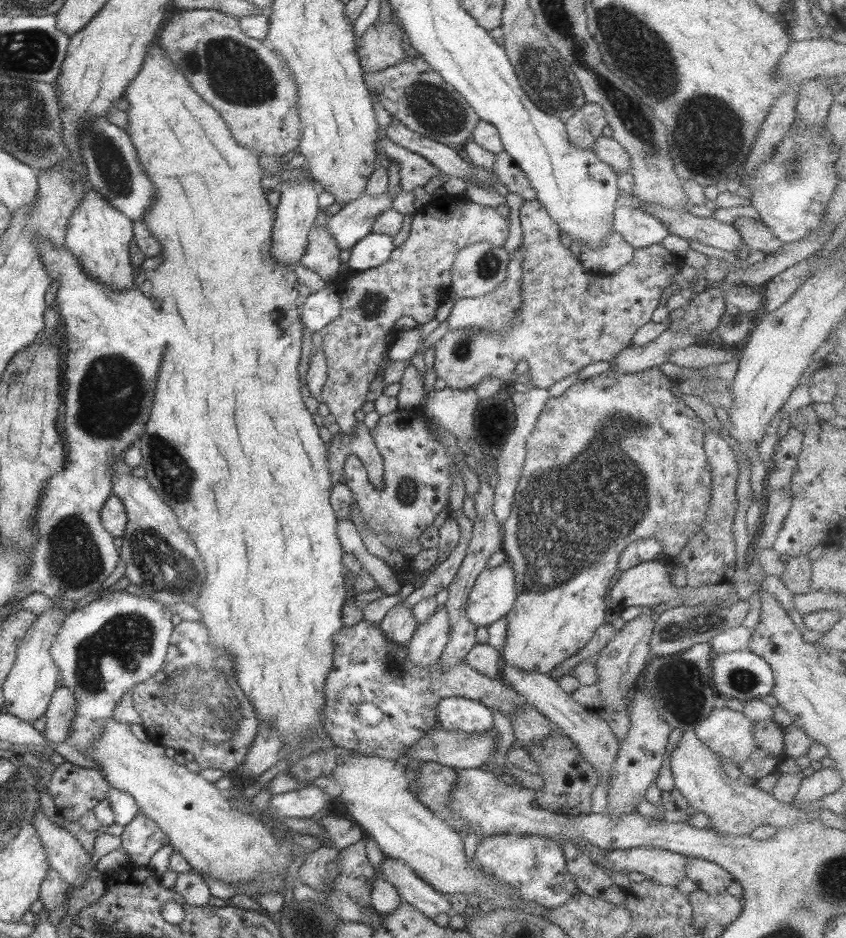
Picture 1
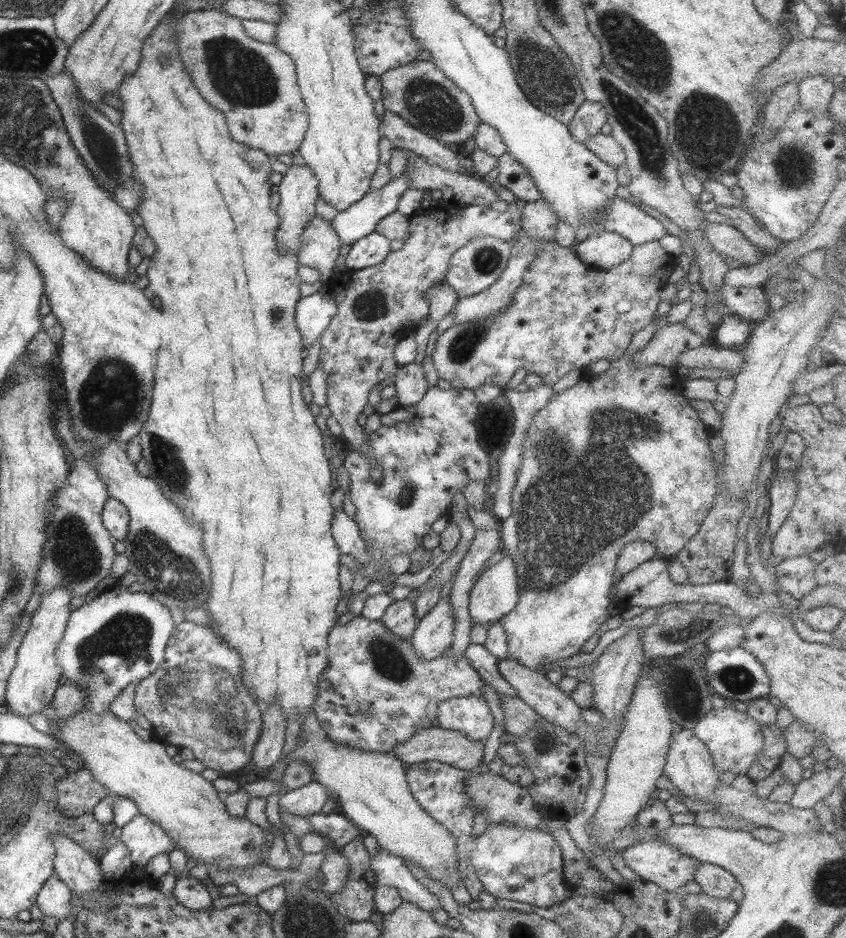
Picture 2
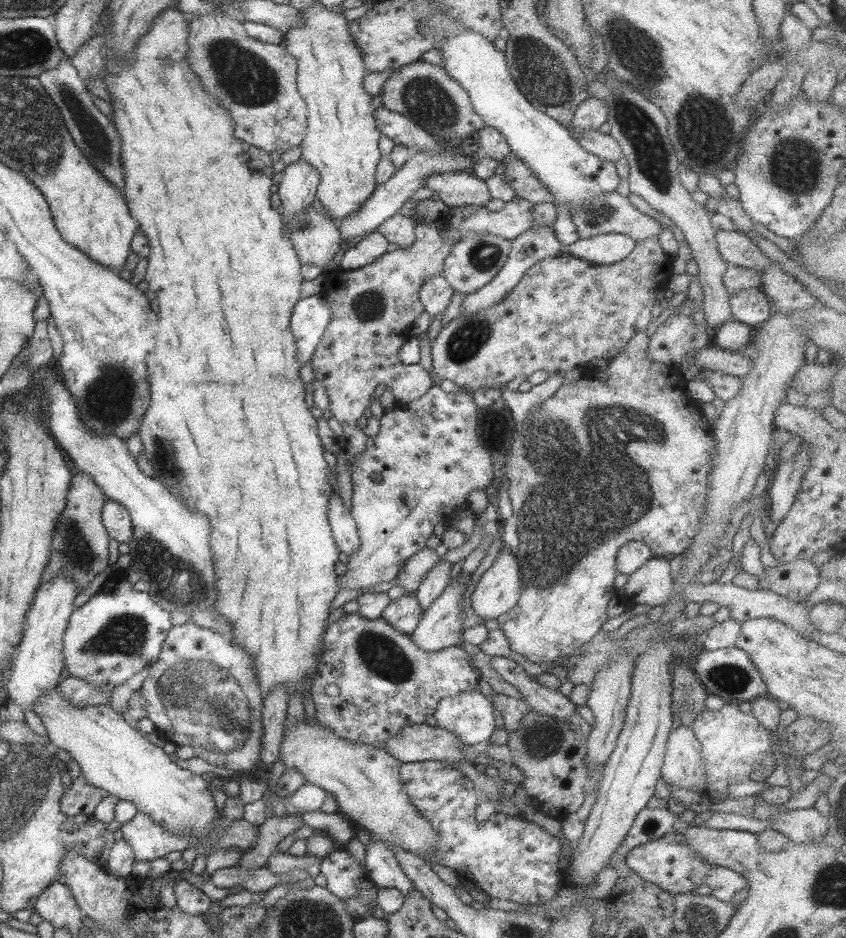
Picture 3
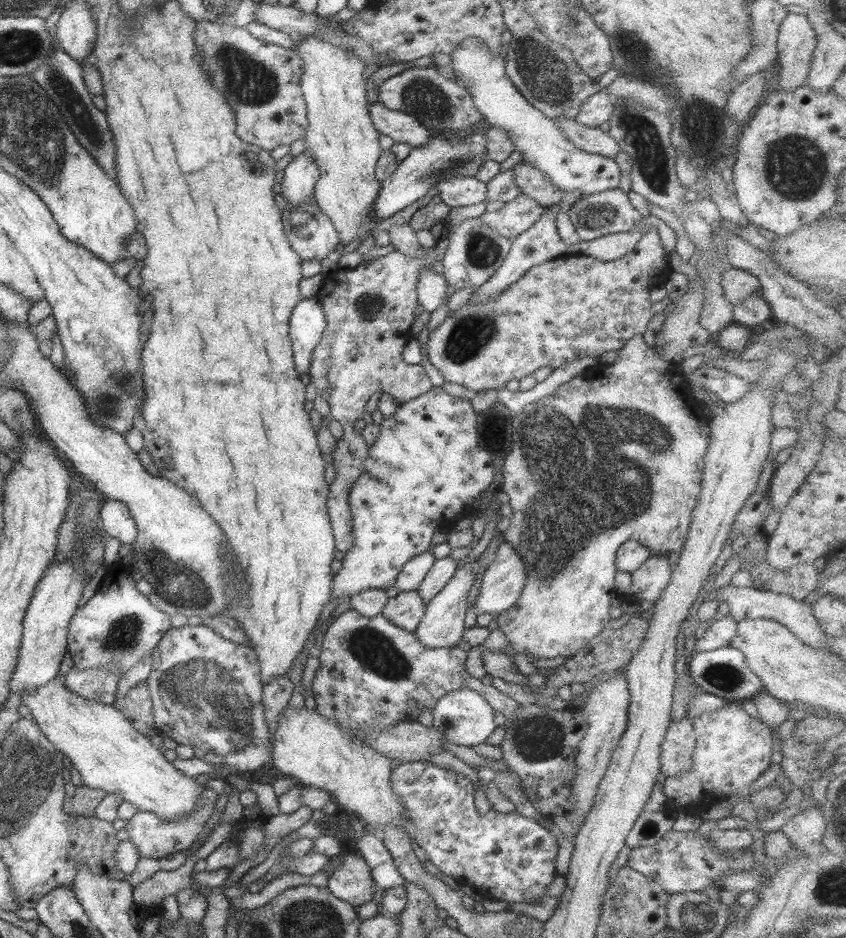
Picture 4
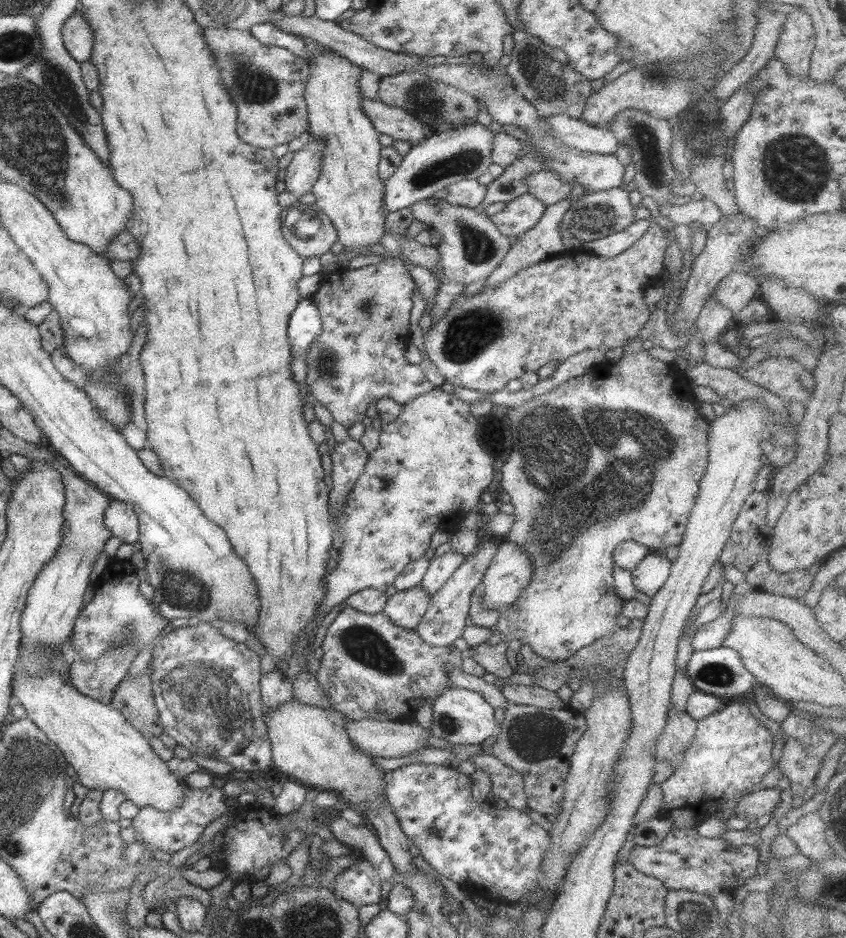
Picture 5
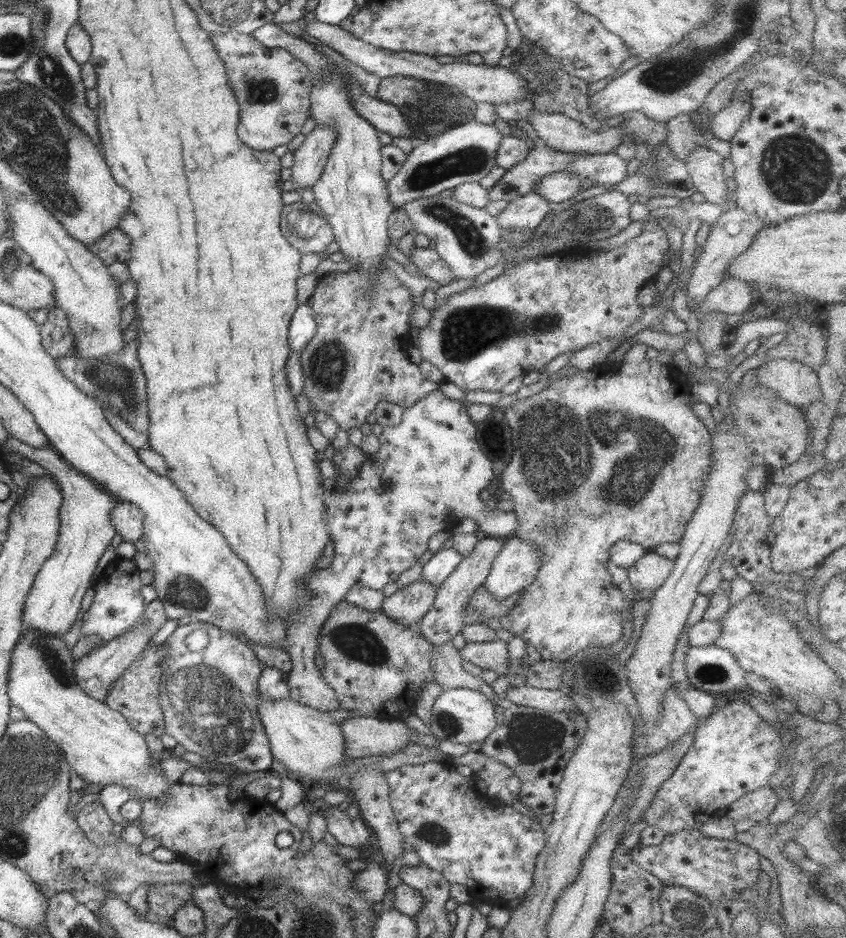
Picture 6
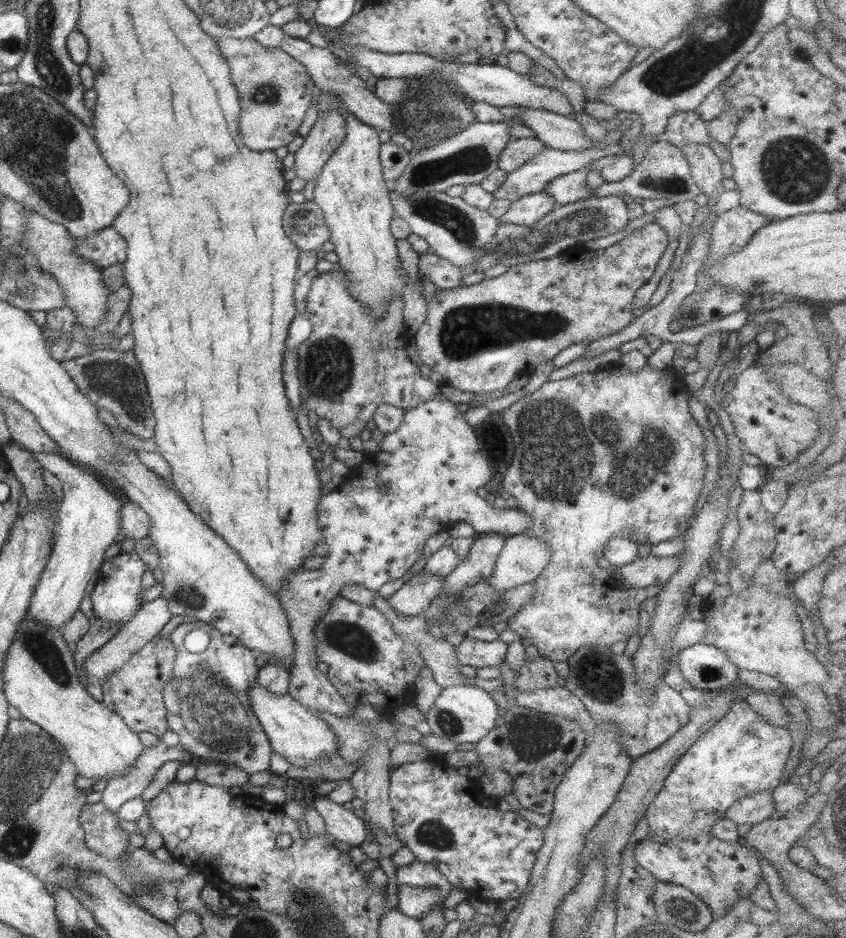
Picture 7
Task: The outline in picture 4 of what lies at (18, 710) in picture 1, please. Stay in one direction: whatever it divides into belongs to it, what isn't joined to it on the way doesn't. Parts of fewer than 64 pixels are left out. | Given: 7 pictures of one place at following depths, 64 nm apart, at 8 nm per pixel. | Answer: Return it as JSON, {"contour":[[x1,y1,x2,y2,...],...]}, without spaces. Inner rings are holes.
{"contour":[[53,561,52,563,49,564,49,567,45,570,43,577,41,578,41,581,38,582,38,584,35,586,33,592,33,598,29,602,29,608,27,609,24,618,24,633,21,638,21,650,20,650,19,661,17,664,17,668,15,669,15,672,13,673,13,678,10,679,11,692,14,694,18,694,20,696,20,700,22,693,25,693,26,691,31,691,32,689,35,689,38,686,46,686,46,684,48,684,48,682,50,682,52,678,56,678,56,676,58,676,57,673,59,671,60,664,63,659,63,655,67,651,67,638,68,638,69,626,72,617,75,615,75,612,79,609,78,602,80,602,80,598,82,598,82,591,84,590,86,582,87,581,85,580,85,570,81,569,80,566,74,565,72,561]]}

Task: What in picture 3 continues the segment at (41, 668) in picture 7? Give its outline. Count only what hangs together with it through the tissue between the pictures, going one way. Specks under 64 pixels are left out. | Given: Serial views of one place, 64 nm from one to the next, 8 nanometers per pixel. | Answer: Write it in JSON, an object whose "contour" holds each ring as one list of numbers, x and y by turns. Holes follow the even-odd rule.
{"contour":[[54,688,40,695,31,710,40,716,40,722,46,729,51,746,66,750,80,766,81,775,92,786,106,790,110,795,117,796,122,802,134,803,138,811,150,815,160,826,165,826,175,833,188,835,191,838,191,846,198,844,197,840,202,836,204,841,199,850,206,856,221,848,238,848,244,854,256,846,259,827,244,819,232,821,228,829,223,828,221,819,218,827,210,827,210,833,204,837,208,824,212,822,216,814,214,799,208,790,208,784,211,781,204,780,201,773,192,773,170,760,162,747,150,743,144,737,144,733,128,725,128,722,124,721,123,714,114,710,110,704,80,707,67,701,61,692]]}

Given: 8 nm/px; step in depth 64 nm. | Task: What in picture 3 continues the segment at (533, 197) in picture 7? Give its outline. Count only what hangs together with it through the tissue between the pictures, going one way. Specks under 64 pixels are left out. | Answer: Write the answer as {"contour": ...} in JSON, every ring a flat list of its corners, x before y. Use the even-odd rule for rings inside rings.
{"contour":[[516,196,500,211,489,211,486,207,480,207,468,217,459,227,450,231,447,218,441,218,433,223,420,223,415,225,416,242,410,248,398,248,393,252,384,253,376,262,362,266,356,270,344,271,331,269,325,275,325,283,321,294,325,298,331,310,331,319,318,343,315,355,311,358,311,366,314,378,324,388,329,399,329,410,334,418,342,425,344,434,338,438,341,450,344,452,344,460,348,468,352,467,354,459,360,457,366,450,369,438,358,426,357,420,364,415,366,408,370,406,370,400,374,389,378,384,385,384,392,391,397,405,404,406,422,398,432,388,432,378,429,373,417,362,416,364,404,364,400,360,399,350,402,348,402,340,410,334,412,322,424,312,425,308,419,297,419,290,426,278,442,272,445,258,450,252,451,246,468,230,495,234,506,240,512,241,523,232,533,226,533,214,531,208,534,204]]}

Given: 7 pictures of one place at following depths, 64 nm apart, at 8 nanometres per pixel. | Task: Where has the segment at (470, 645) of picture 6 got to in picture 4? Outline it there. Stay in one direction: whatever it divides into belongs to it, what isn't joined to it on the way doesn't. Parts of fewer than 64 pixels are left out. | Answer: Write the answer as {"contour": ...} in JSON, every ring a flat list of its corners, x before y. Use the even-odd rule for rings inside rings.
{"contour":[[486,649,481,654,481,660,487,675,500,678,506,682,520,685,522,688,532,687,528,685,526,675,517,667,514,667,512,659,504,651,491,651]]}

